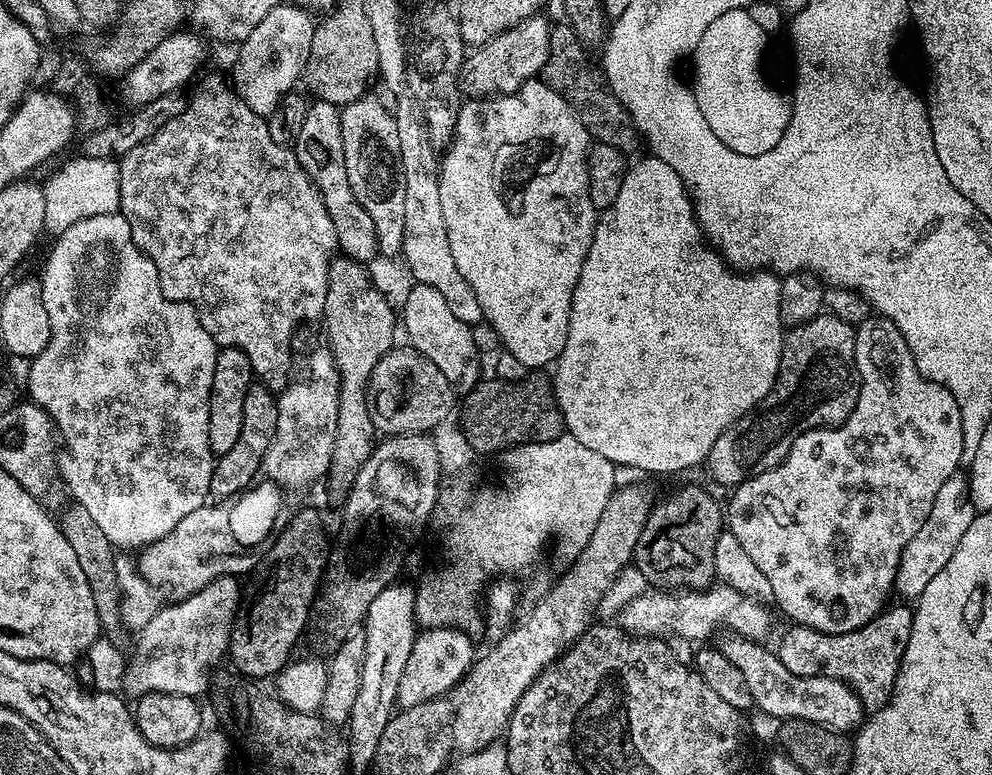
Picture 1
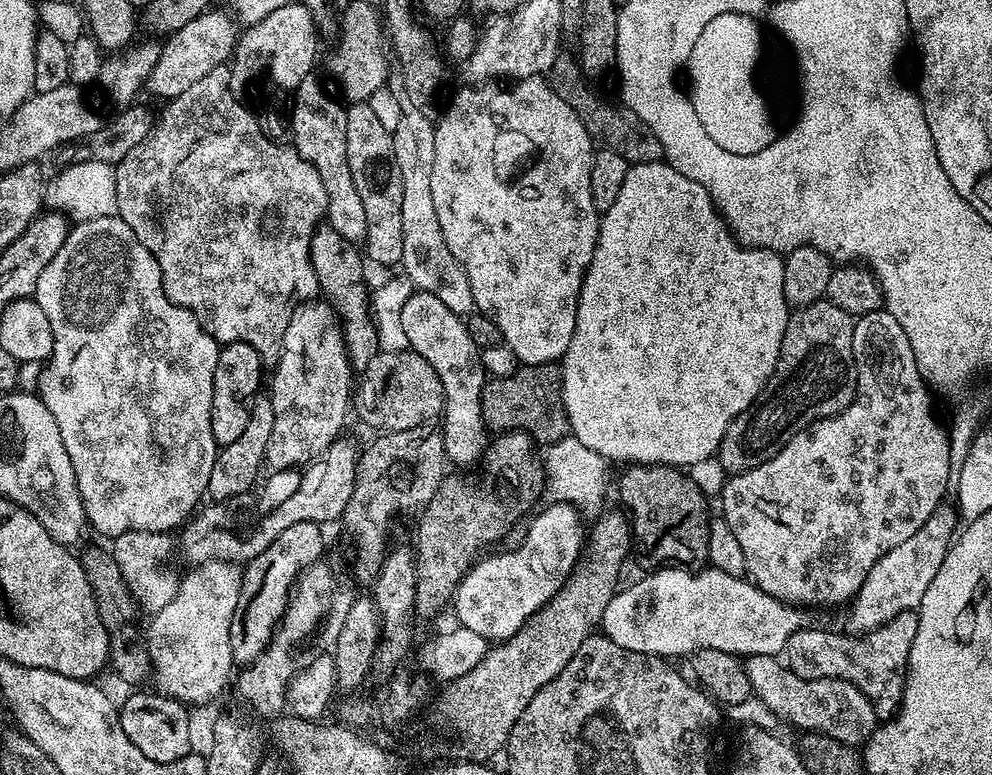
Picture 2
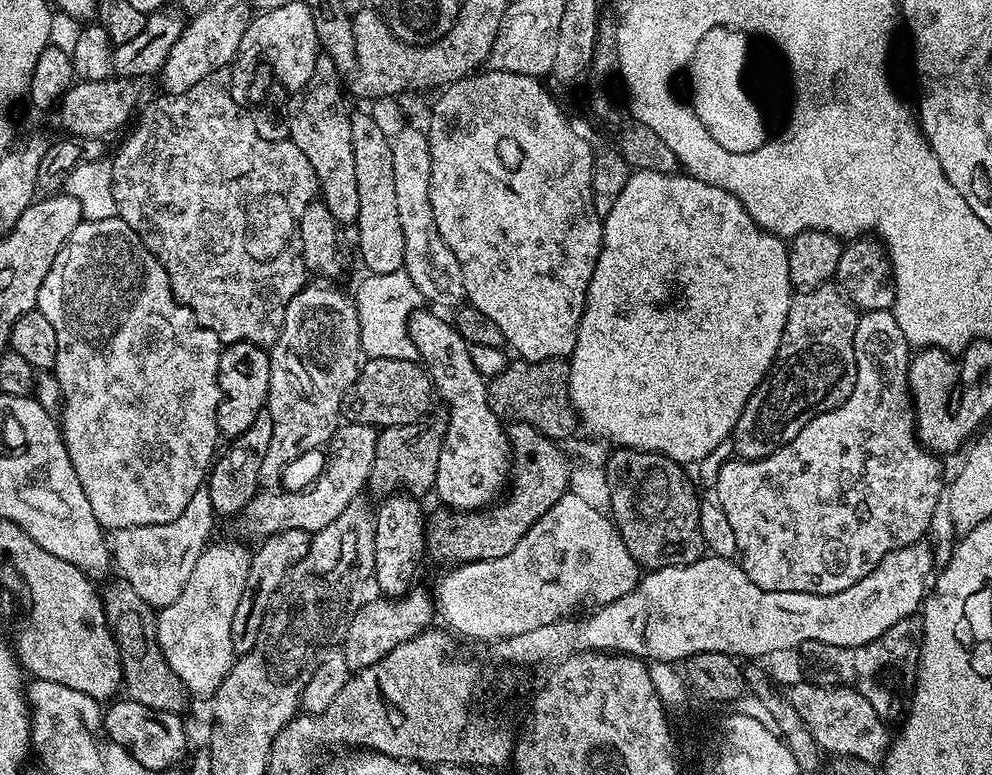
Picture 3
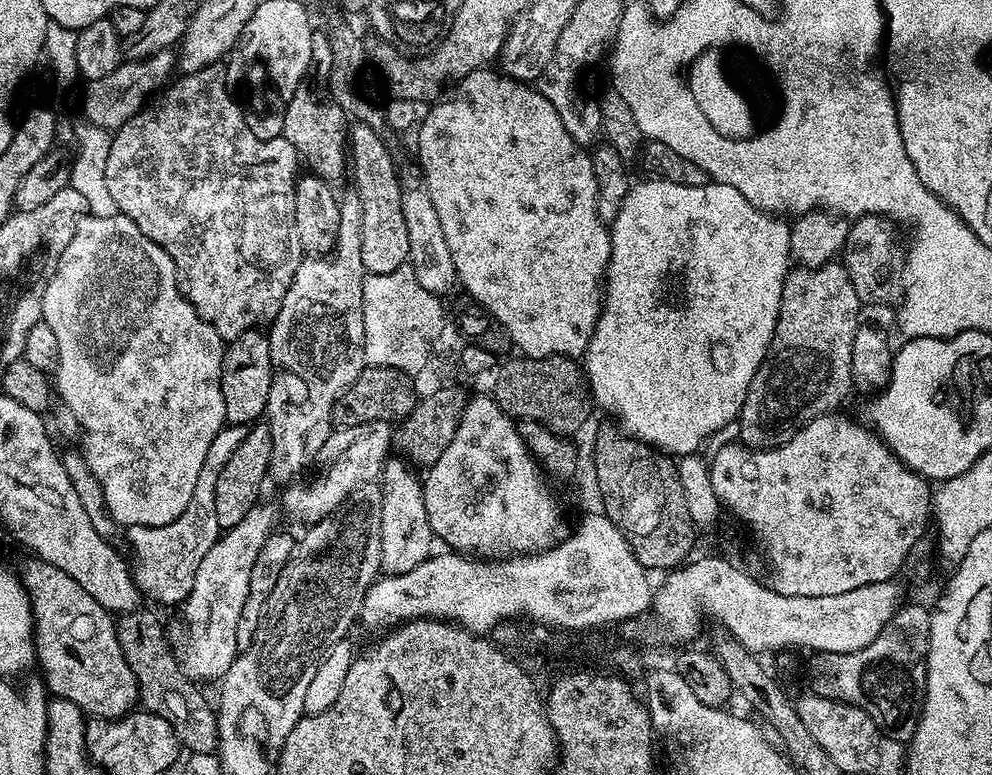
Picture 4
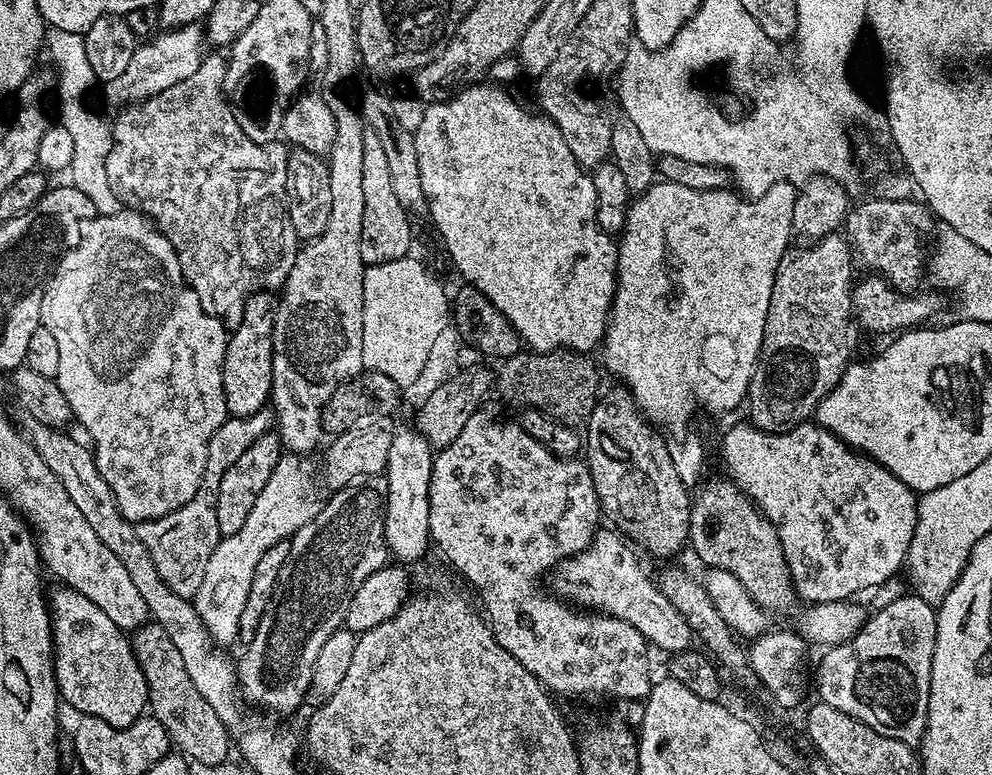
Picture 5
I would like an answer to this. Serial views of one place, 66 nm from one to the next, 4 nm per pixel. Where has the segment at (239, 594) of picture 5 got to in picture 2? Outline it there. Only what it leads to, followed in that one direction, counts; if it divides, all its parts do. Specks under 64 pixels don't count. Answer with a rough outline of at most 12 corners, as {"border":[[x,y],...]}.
{"border":[[241,565],[183,575],[146,624],[155,687],[185,706],[233,679]]}

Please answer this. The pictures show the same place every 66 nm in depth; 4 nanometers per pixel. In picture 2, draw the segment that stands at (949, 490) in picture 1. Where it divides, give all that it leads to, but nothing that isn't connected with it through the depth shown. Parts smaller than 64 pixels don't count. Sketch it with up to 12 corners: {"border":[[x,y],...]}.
{"border":[[955,507],[882,554],[847,609],[849,633],[919,609],[958,532]]}

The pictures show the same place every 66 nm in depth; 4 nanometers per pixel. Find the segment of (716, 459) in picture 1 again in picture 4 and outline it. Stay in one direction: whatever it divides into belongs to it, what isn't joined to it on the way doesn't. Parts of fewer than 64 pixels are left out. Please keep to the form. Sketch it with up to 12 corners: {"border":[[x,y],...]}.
{"border":[[843,263],[796,266],[738,417],[776,448],[854,385]]}

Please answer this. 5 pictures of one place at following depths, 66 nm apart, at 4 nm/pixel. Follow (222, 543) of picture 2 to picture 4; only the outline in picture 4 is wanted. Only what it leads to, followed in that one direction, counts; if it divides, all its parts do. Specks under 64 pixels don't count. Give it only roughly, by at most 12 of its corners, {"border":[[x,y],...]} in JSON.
{"border":[[389,421],[333,427],[308,486],[282,494],[301,524],[329,516],[381,475]]}

